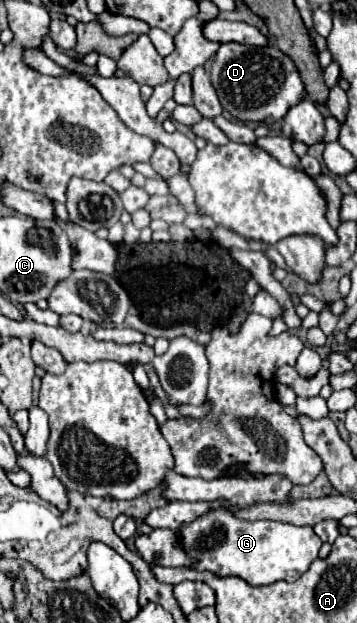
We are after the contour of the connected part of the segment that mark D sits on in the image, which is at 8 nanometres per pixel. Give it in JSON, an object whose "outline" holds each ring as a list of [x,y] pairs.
{"outline":[[[222,43],[216,51],[210,79],[222,107],[240,121],[280,121],[288,113],[288,109],[300,103],[304,97],[304,83],[294,61],[288,55],[280,53],[280,49],[276,49],[274,45],[250,47],[240,43]]]}

